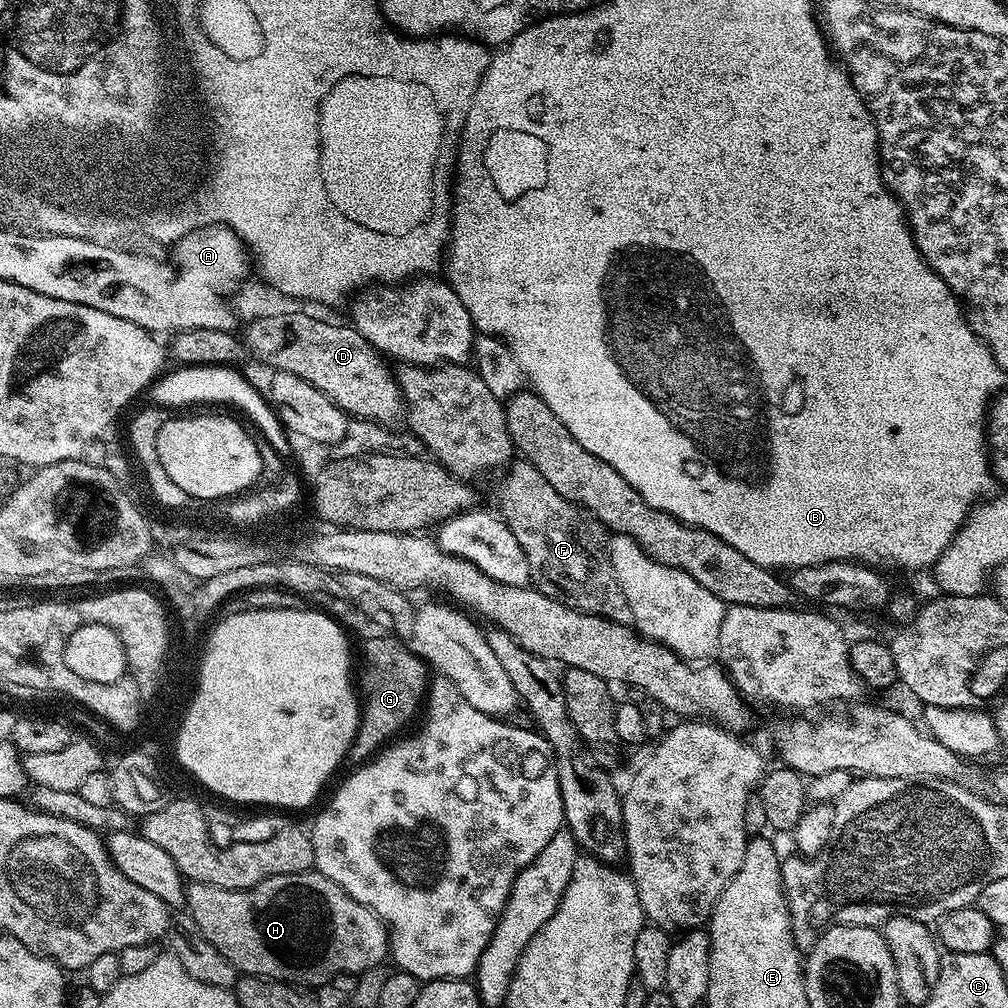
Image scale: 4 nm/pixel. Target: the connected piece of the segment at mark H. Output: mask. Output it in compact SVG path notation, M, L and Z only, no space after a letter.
M315 870L295 872L294 874L278 874L249 888L215 888L209 884L189 883L184 889L184 903L188 915L194 918L198 930L202 930L206 942L210 942L210 946L214 946L214 950L218 950L218 954L222 954L222 958L226 958L226 962L230 962L236 968L237 973L246 976L263 976L265 980L280 980L283 984L299 986L304 990L317 990L316 988L322 987L323 984L324 987L331 985L334 977L343 972L359 974L368 972L372 968L379 968L390 956L388 926L384 923L384 919L374 910L362 906L362 902L350 898L350 894L346 894L346 890L342 890L342 886L338 886L338 882L330 882L330 878L326 878L322 873Z

